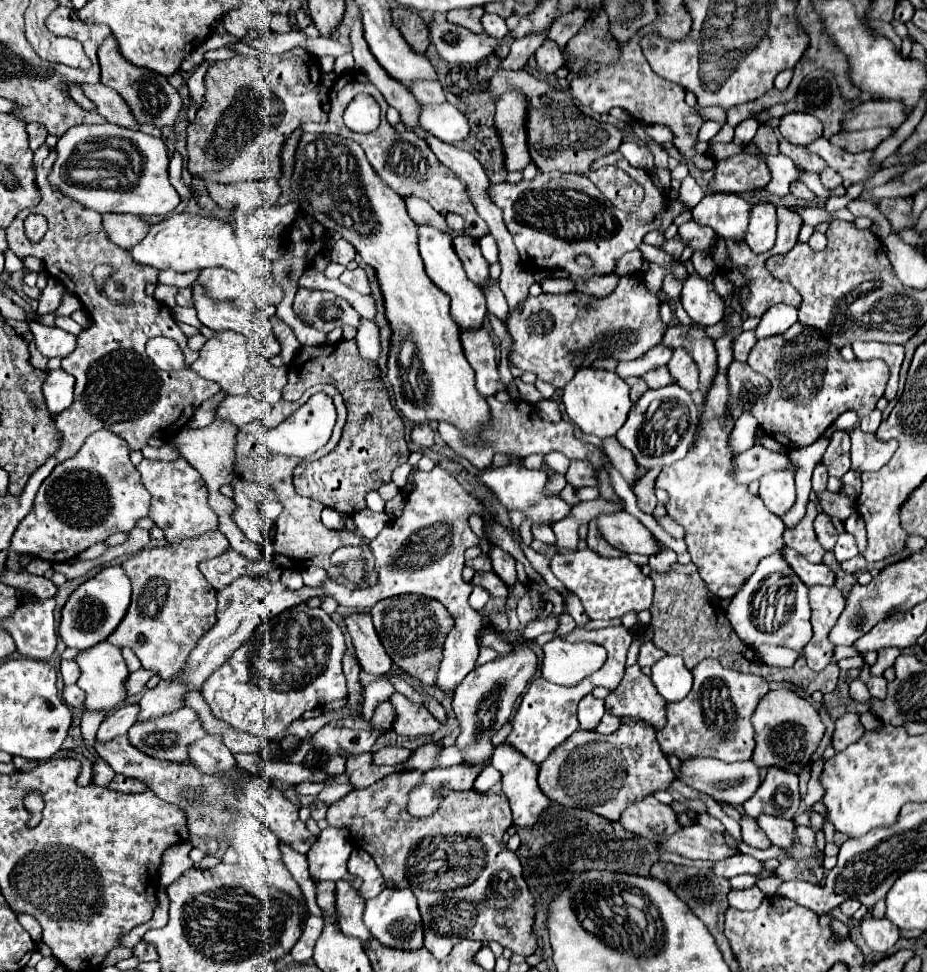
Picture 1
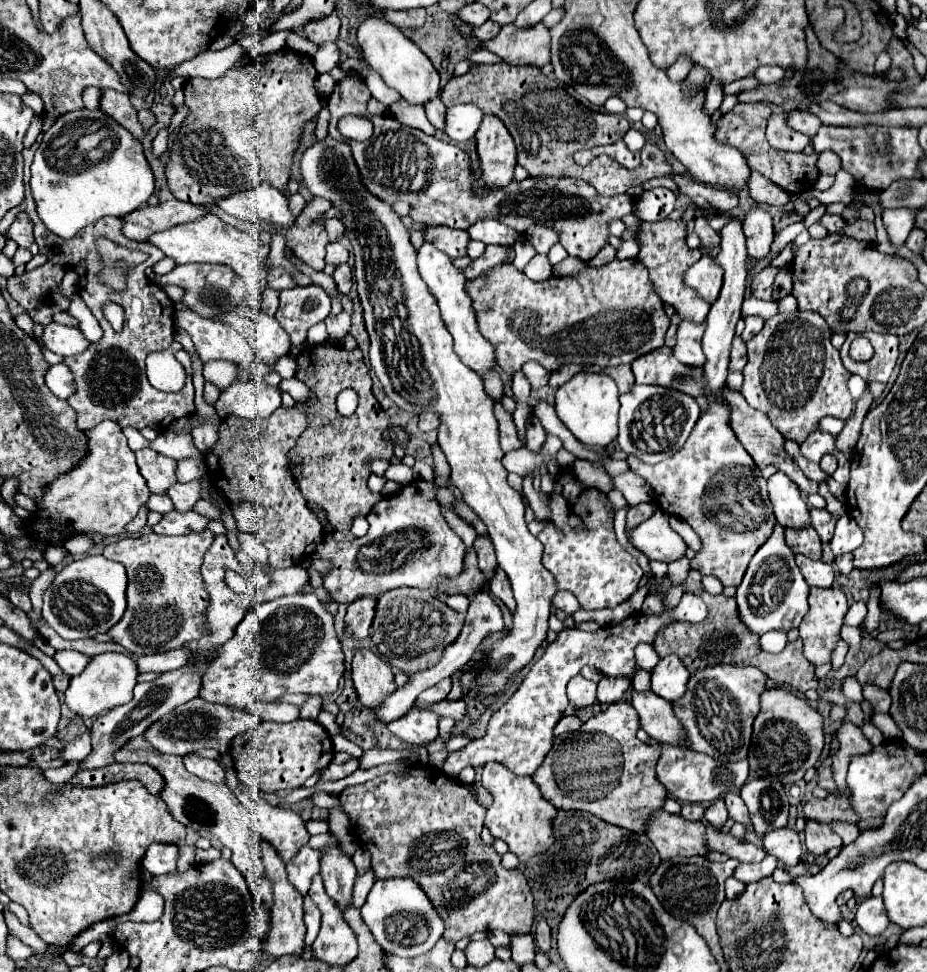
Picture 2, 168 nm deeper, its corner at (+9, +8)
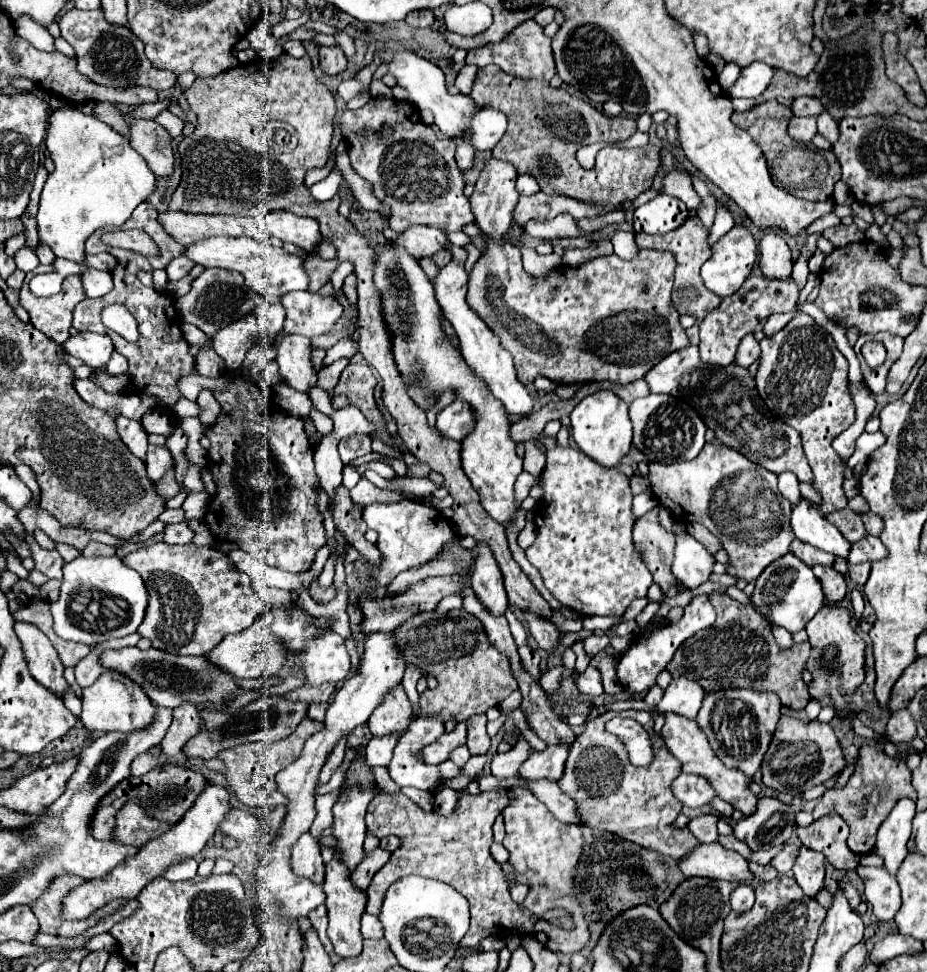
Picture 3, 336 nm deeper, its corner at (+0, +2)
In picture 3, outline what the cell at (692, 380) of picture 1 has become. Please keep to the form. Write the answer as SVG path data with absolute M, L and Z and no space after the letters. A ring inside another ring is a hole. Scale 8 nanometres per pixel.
M763 274L749 276L747 282L741 286L741 290L727 296L721 302L721 306L717 310L709 312L703 318L703 322L699 324L699 328L701 328L701 334L699 334L701 336L701 342L699 342L701 360L705 360L707 364L713 364L713 366L731 364L735 360L735 352L737 352L741 338L749 332L753 332L753 328L761 320L767 320L771 314L793 312L797 298L799 298L799 290L797 290L797 284L793 282L793 278L789 278L787 282L777 282L777 280L765 278Z

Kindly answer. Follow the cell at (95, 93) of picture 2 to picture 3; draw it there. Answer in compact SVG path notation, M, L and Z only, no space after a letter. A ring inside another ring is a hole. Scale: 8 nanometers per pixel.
M101 102L95 106L95 116L103 122L107 122L115 132L119 132L121 136L125 136L127 140L131 140L131 134L129 134L129 126L125 124L121 112L111 104L111 102Z

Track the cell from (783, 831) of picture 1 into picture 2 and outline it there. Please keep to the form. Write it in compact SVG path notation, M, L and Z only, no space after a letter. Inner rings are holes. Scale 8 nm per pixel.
M790 826L766 832L762 836L762 844L766 852L778 858L784 866L794 866L800 862L800 854L802 854L800 838L798 838L798 832L792 830Z

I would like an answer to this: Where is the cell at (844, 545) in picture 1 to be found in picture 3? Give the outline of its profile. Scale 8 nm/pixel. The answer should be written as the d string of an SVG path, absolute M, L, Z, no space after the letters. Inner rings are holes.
M867 536L861 542L853 544L851 556L849 556L849 564L859 564L859 562L877 562L881 558L887 558L887 548L883 546L883 542L875 536Z

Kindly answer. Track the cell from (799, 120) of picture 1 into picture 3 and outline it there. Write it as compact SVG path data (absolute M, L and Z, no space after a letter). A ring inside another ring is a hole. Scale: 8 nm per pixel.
M821 114L819 116L819 120L817 120L817 126L819 126L819 132L831 142L831 144L835 144L837 142L837 138L839 138L839 122L837 120L833 120L829 114Z

